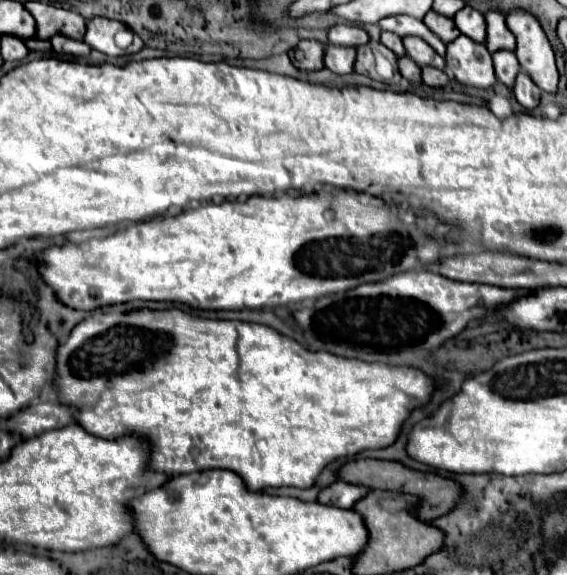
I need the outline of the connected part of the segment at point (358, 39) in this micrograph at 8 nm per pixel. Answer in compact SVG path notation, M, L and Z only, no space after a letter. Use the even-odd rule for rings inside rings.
M337 24L329 28L329 42L335 46L361 46L363 40L369 40L369 36L361 26Z

